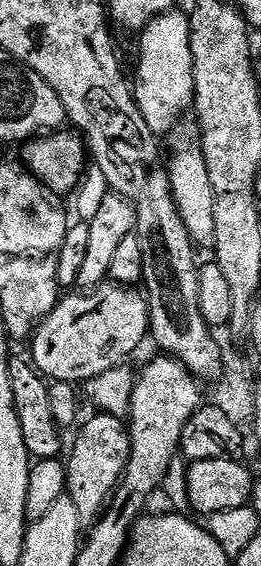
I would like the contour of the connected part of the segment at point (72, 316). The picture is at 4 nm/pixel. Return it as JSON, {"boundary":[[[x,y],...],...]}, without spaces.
{"boundary":[[[107,282],[93,290],[82,290],[77,294],[79,296],[63,295],[52,314],[38,325],[38,331],[32,337],[34,367],[51,381],[75,386],[81,385],[81,380],[94,381],[106,371],[125,365],[126,359],[141,346],[142,339],[147,339],[150,326],[150,306],[146,303],[145,295],[133,287]]]}

